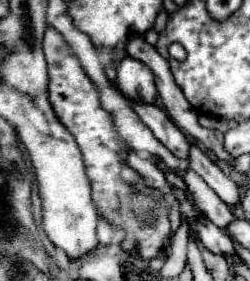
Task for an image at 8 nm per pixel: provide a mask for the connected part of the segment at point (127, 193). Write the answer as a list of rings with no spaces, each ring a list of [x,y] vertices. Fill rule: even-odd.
[[[47,28],[43,42],[49,64],[49,102],[59,122],[75,136],[83,152],[85,170],[93,186],[93,202],[99,216],[125,232],[125,238],[121,240],[123,252],[137,254],[145,260],[159,256],[161,250],[165,252],[167,244],[171,242],[171,224],[163,194],[147,188],[143,178],[127,164],[129,148],[125,142],[121,142],[111,112],[101,108],[99,90],[95,90],[95,84],[87,78],[85,70],[79,66],[79,60],[75,54],[71,54],[67,42],[63,42],[63,36],[57,30]]]

